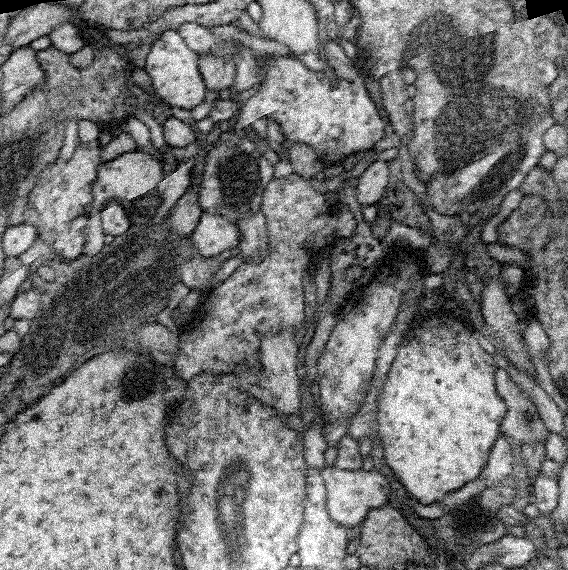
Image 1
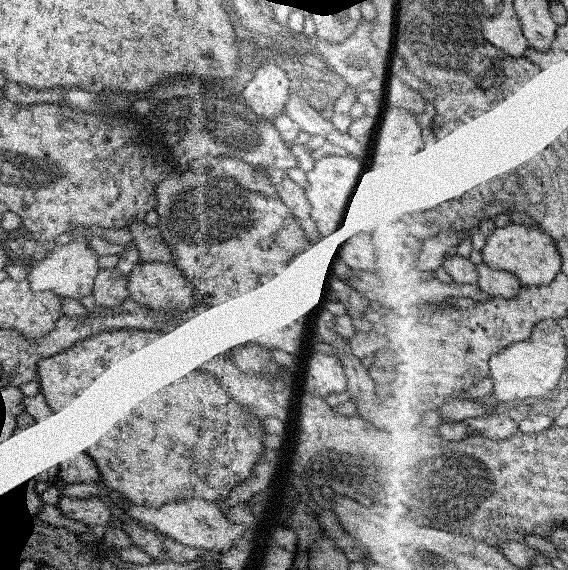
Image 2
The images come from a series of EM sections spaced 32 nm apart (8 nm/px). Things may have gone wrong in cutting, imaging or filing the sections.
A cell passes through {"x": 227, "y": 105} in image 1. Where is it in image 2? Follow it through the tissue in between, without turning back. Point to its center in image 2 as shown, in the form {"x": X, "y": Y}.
{"x": 462, "y": 271}

